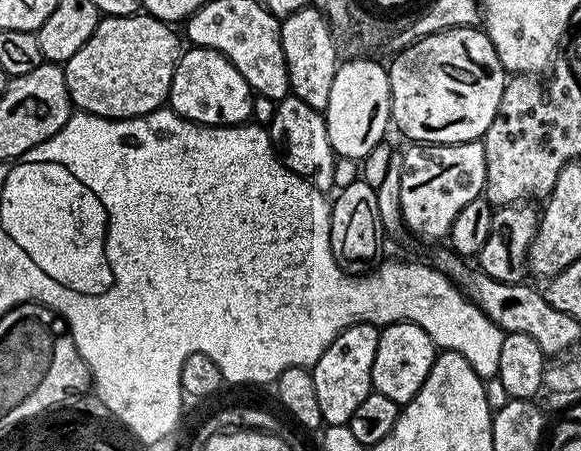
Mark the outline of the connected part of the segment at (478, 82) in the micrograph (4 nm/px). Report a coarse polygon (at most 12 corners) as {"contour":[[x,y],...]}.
{"contour":[[454,27],[389,63],[391,118],[419,145],[482,140],[505,72]]}

